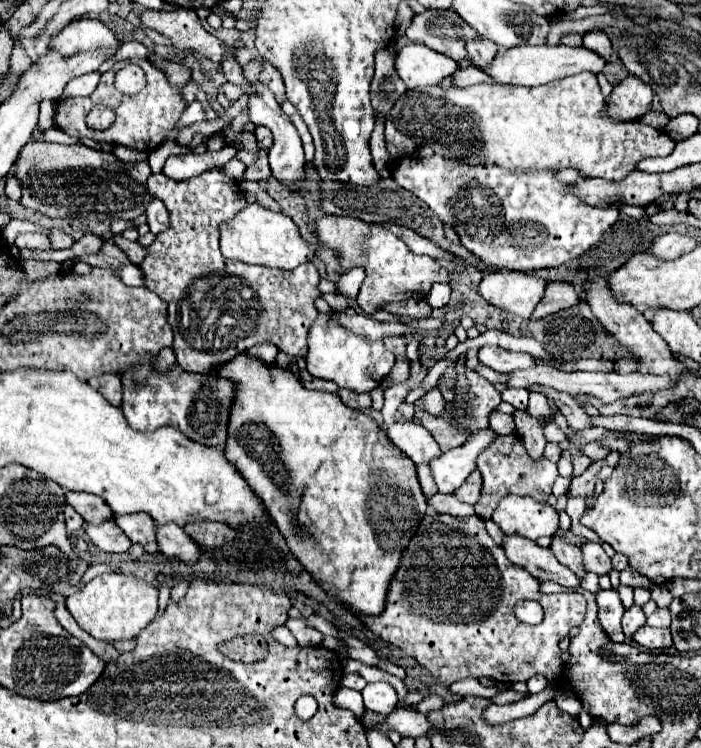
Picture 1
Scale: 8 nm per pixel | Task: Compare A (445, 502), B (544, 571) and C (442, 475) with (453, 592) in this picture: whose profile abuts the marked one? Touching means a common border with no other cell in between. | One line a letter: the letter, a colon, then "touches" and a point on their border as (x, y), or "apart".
A: touches (454, 515)
B: touches (519, 565)
C: apart

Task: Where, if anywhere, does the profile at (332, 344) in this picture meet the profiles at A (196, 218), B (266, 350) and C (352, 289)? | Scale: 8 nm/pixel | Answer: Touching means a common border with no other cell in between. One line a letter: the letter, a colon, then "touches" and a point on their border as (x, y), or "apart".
A: touches (307, 335)
B: apart
C: apart

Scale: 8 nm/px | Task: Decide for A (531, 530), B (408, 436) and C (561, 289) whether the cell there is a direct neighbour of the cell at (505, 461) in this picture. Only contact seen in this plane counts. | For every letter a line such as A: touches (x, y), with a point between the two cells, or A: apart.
A: touches (517, 495)
B: apart
C: apart

